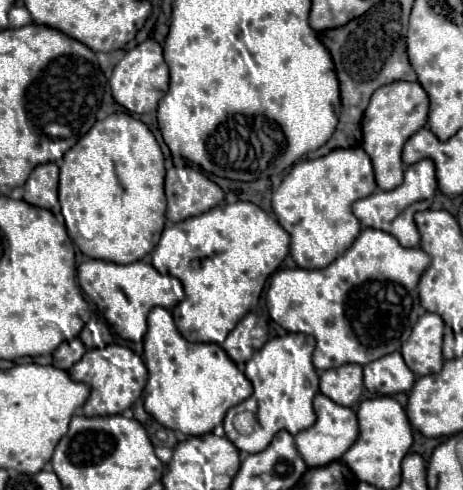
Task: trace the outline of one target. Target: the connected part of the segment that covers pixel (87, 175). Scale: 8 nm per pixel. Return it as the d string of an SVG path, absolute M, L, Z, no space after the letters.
M112 113L108 115L106 119L102 121L96 121L92 125L92 129L72 147L64 153L64 163L60 165L60 205L62 205L62 215L64 215L64 221L66 221L66 229L68 229L68 235L72 239L72 243L88 257L92 259L102 259L102 261L112 261L112 263L134 263L134 261L140 261L144 255L148 255L158 239L160 239L160 233L164 229L164 223L166 223L166 197L164 197L164 157L160 147L158 147L158 141L154 139L152 131L138 119L130 117L128 113Z

